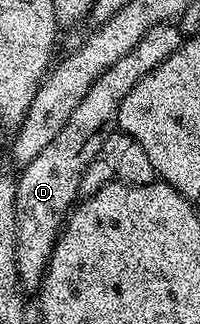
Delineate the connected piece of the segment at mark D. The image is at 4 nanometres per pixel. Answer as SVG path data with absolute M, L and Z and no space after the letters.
M174 21L152 25L152 29L148 29L148 33L144 33L144 37L140 37L140 41L136 41L136 45L132 45L132 49L120 57L116 65L108 68L92 85L92 89L88 89L84 101L76 105L76 113L68 117L68 125L60 129L56 141L51 141L40 157L35 157L29 165L21 168L16 189L18 276L27 292L34 293L41 288L63 222L79 202L78 190L82 187L82 178L90 162L101 156L105 139L118 127L118 114L124 97L128 97L128 93L132 93L132 89L144 81L152 69L156 69L168 56L176 53L176 49L182 47L184 34L178 25Z

